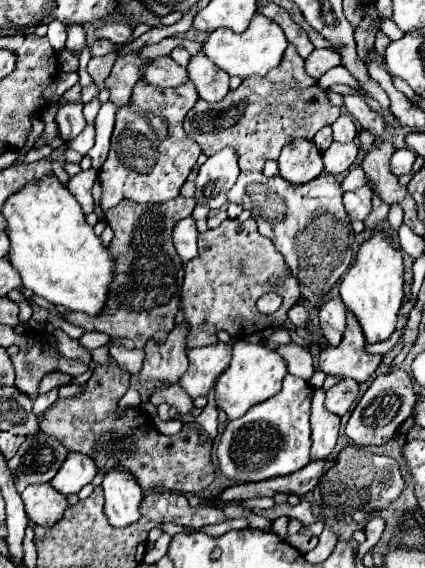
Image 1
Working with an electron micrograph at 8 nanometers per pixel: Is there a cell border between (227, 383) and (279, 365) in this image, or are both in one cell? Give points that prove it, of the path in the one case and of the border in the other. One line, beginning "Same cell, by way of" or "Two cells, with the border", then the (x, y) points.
Same cell, by way of (270, 361)

